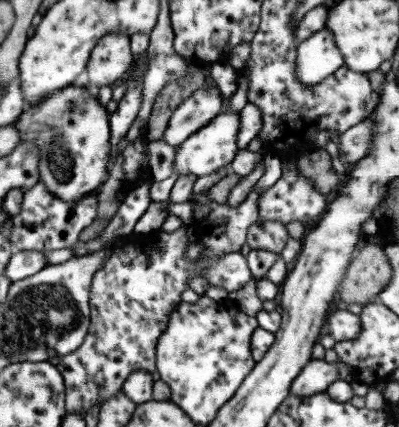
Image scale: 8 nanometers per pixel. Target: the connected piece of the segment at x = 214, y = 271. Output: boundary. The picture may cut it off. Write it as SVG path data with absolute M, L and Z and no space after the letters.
M235 252L223 255L217 262L207 265L205 277L208 278L210 286L221 286L230 293L248 286L254 276L248 265L248 258Z

